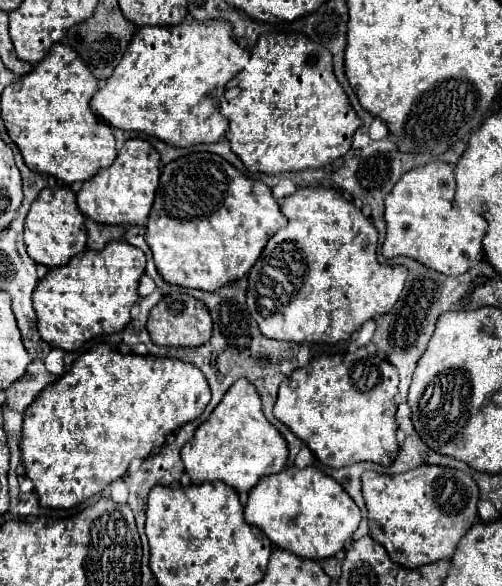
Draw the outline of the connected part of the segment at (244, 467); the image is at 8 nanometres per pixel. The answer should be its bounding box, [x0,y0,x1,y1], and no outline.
[182,378,288,492]

